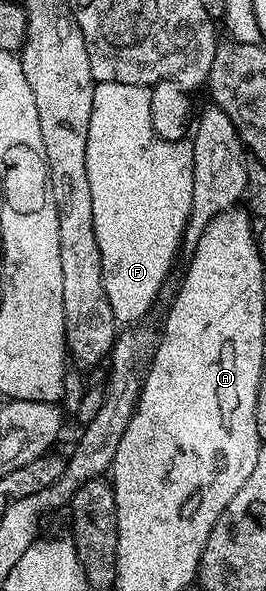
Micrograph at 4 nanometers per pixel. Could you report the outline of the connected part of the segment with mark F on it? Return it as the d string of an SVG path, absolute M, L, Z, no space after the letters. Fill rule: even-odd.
M119 82L97 83L102 90L96 87L94 91L98 93L98 98L92 96L92 116L88 124L88 136L86 137L86 167L88 168L88 184L92 188L92 218L93 227L96 228L96 244L100 248L100 268L104 276L104 296L108 296L108 304L112 306L115 321L120 324L136 324L143 321L143 318L150 310L154 301L158 298L158 293L162 290L162 285L166 282L166 277L170 274L170 269L174 266L174 257L182 246L182 233L186 231L186 221L192 208L192 145L189 141L165 142L163 138L158 138L152 128L152 112L150 111L150 92L145 86L136 84L120 84Z

